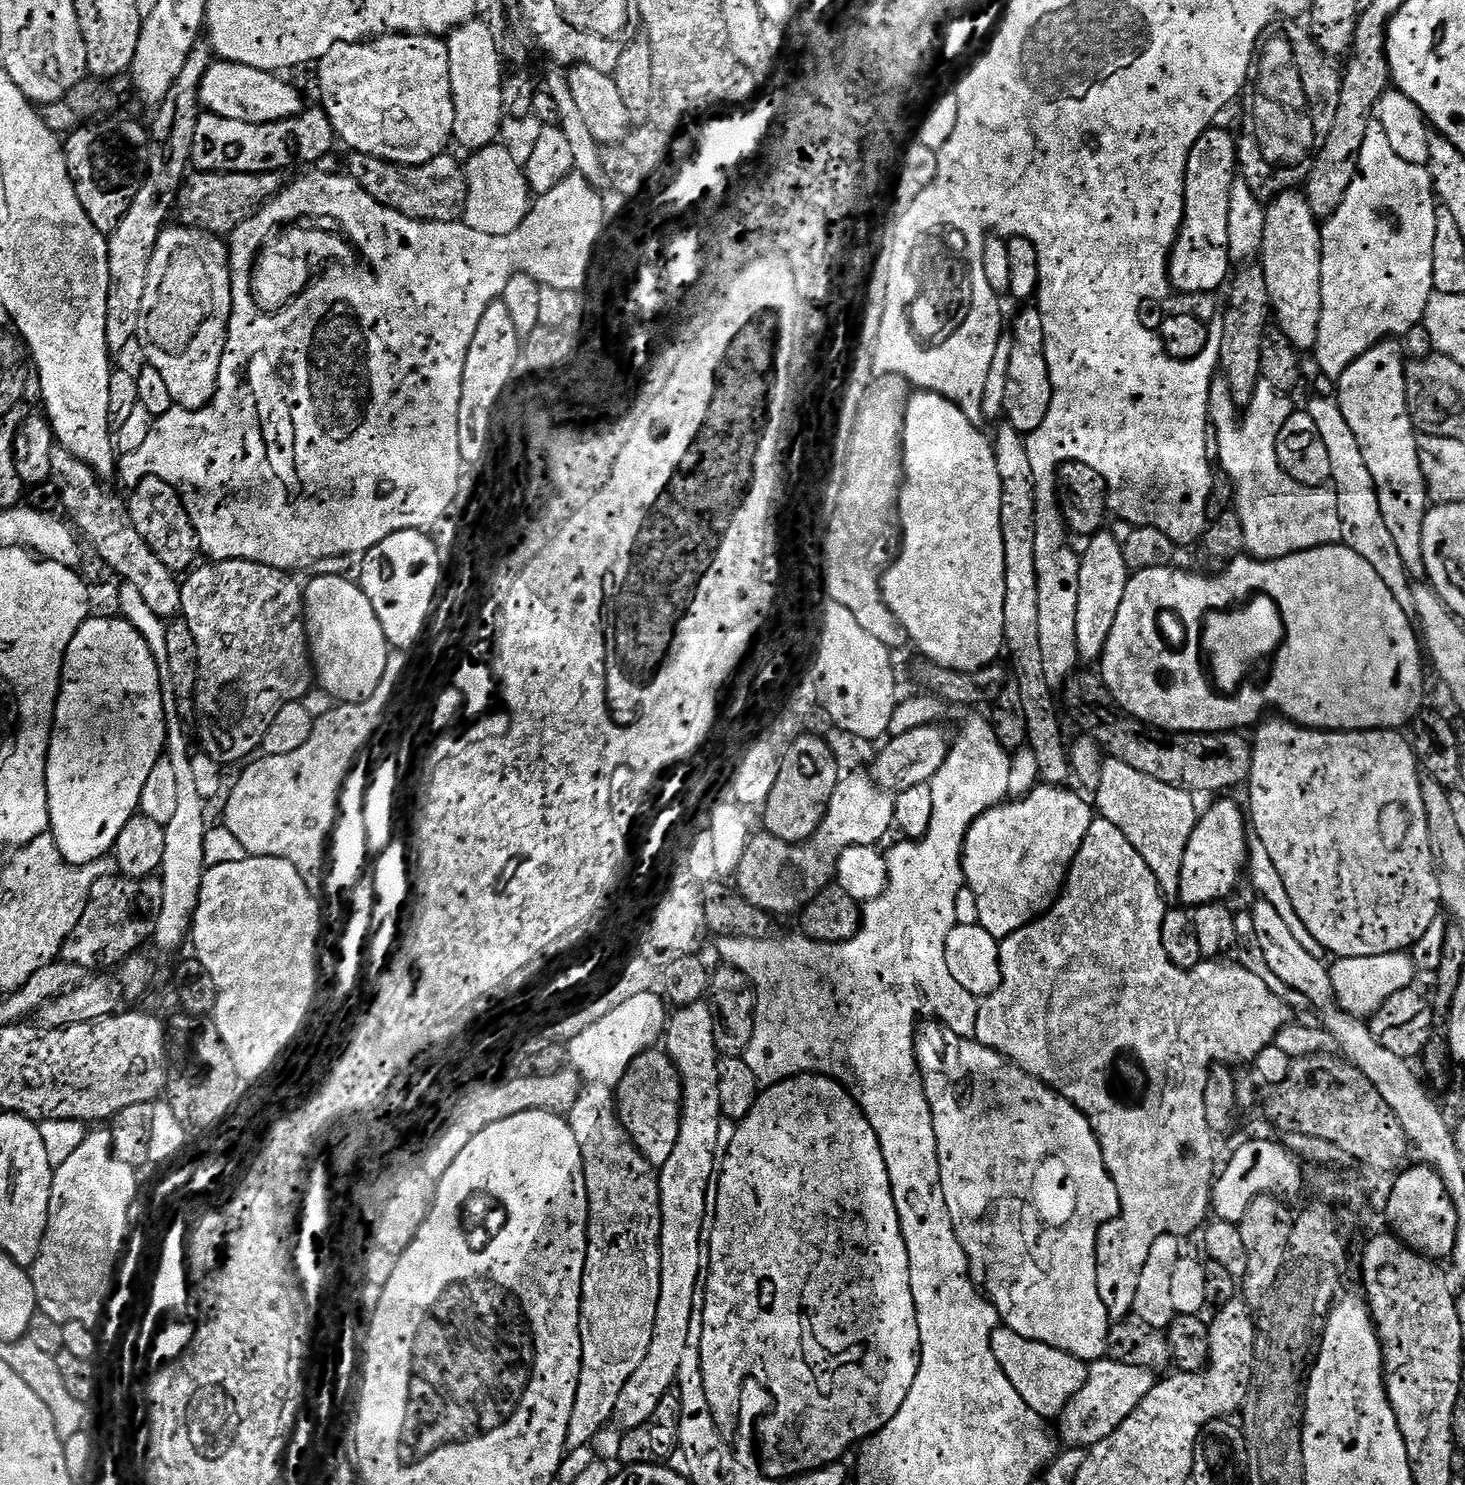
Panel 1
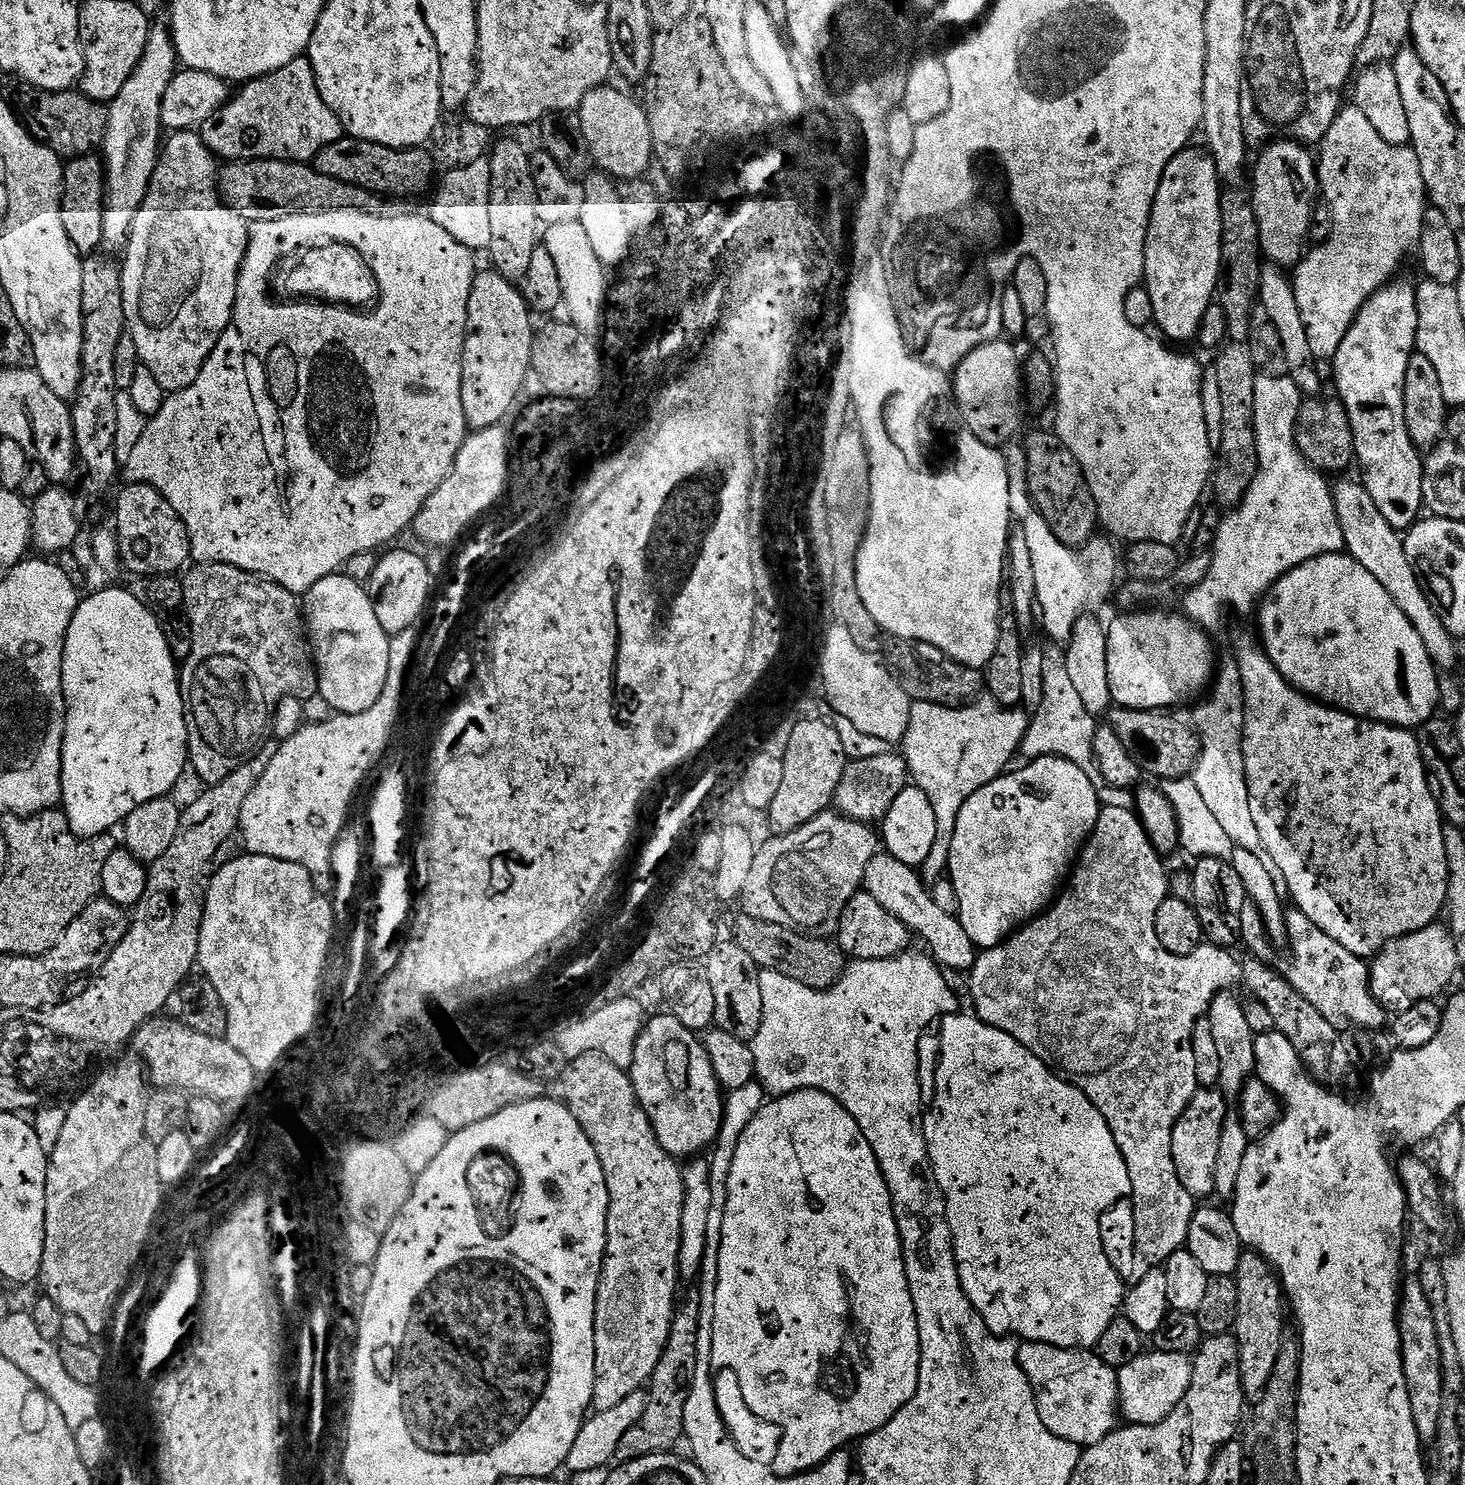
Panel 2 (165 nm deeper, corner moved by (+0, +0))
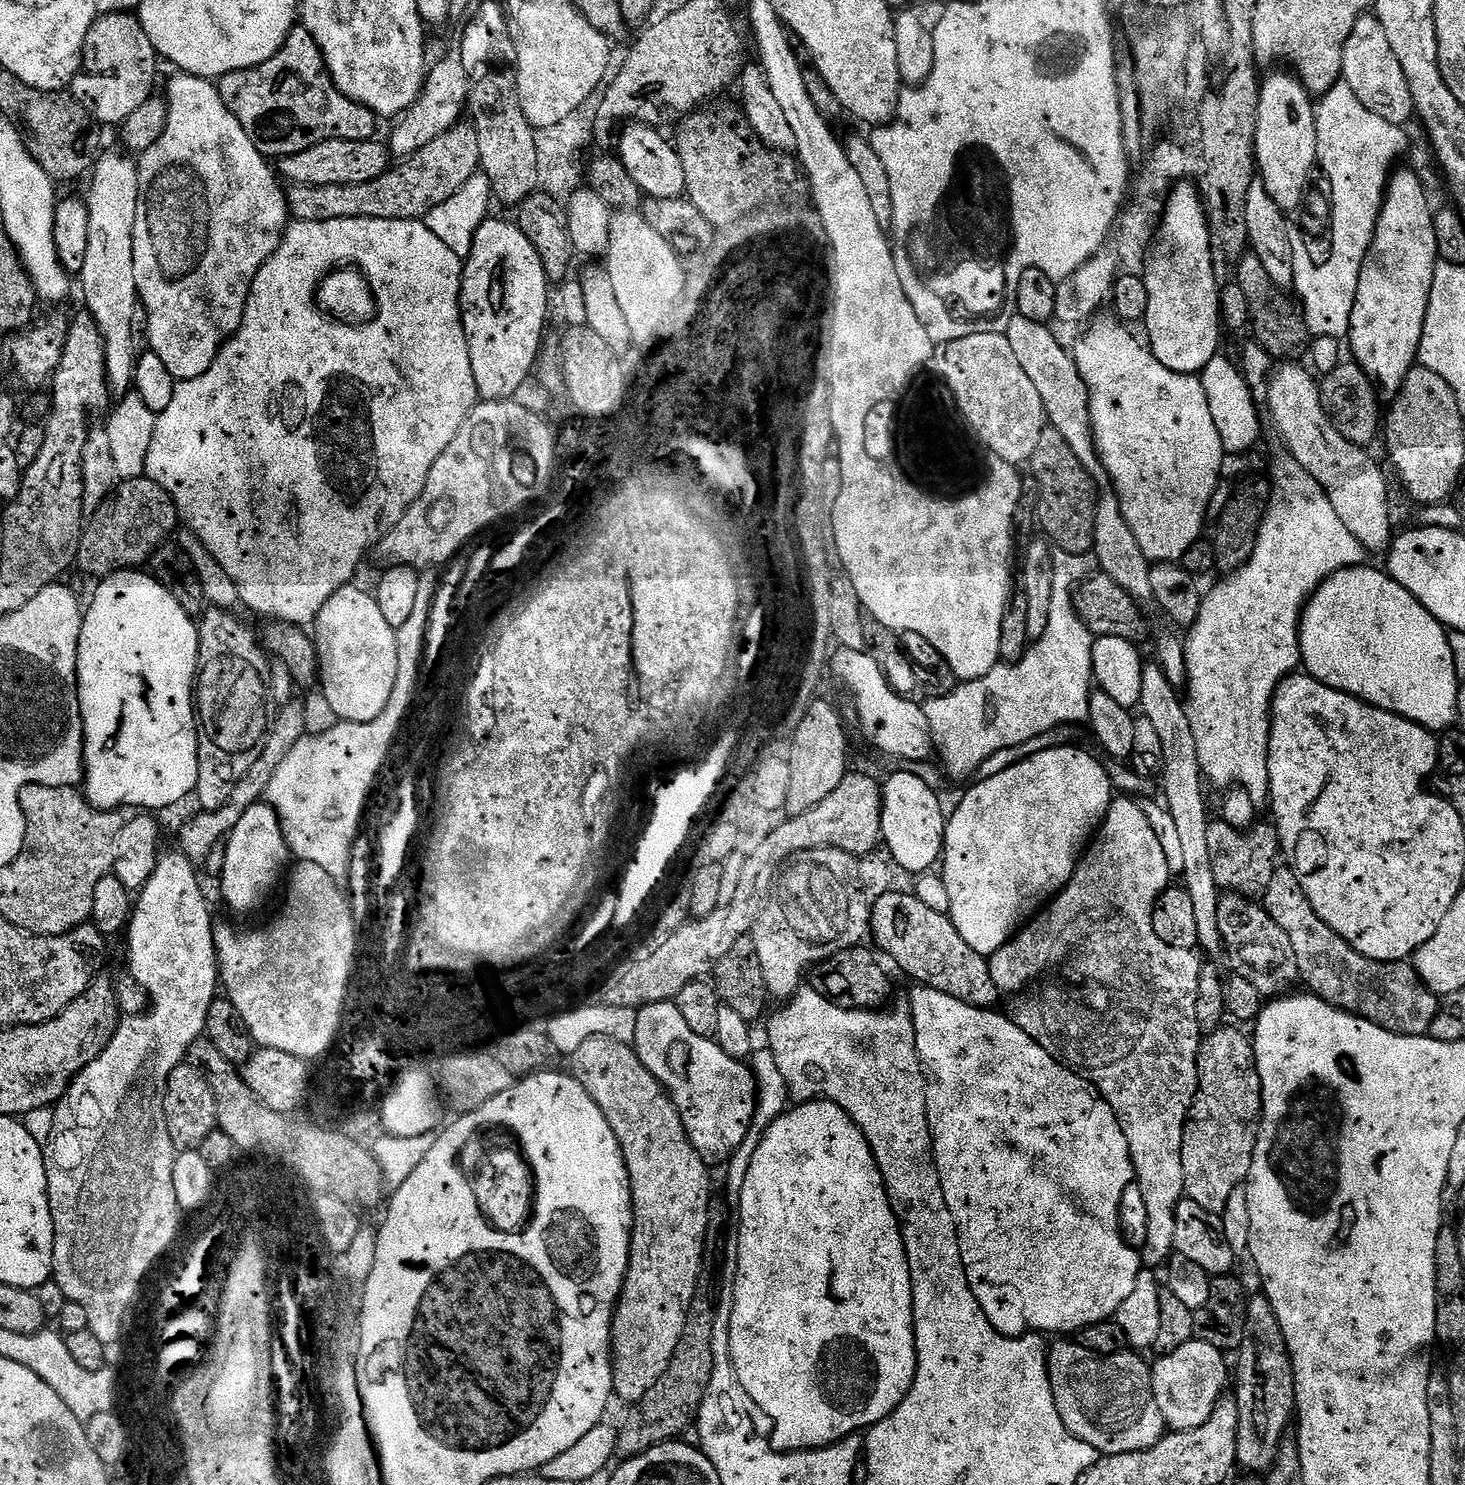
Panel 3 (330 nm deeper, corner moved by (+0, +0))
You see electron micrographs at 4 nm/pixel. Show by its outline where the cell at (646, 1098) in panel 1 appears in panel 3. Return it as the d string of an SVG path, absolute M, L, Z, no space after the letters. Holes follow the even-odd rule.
M675 1002L648 1004L636 1013L638 1030L634 1030L634 1047L642 1066L658 1078L658 1082L668 1092L674 1102L678 1114L682 1118L682 1126L686 1130L688 1140L698 1150L705 1164L723 1165L731 1160L734 1150L742 1146L742 1138L746 1138L746 1130L750 1130L750 1122L756 1109L756 1079L751 1067L745 1061L735 1060L716 1044L715 1039L707 1040L694 1030L682 1018Z

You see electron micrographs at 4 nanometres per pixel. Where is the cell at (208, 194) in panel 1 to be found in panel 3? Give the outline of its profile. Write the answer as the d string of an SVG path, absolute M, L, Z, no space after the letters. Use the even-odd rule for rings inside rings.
M471 123L455 124L446 134L434 138L430 146L422 146L412 156L397 166L389 167L378 178L361 184L339 184L338 186L306 186L298 184L289 187L286 192L288 210L293 221L326 222L342 218L374 218L375 220L424 220L435 207L442 206L469 182L472 175L481 171L478 134Z

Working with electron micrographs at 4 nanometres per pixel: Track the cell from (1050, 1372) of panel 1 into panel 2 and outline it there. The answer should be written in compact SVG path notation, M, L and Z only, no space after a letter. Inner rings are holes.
M1024 1342L1018 1348L1018 1362L1034 1390L1040 1416L1050 1434L1085 1449L1093 1448L1116 1431L1120 1395L1118 1372L1106 1366L1095 1351Z

